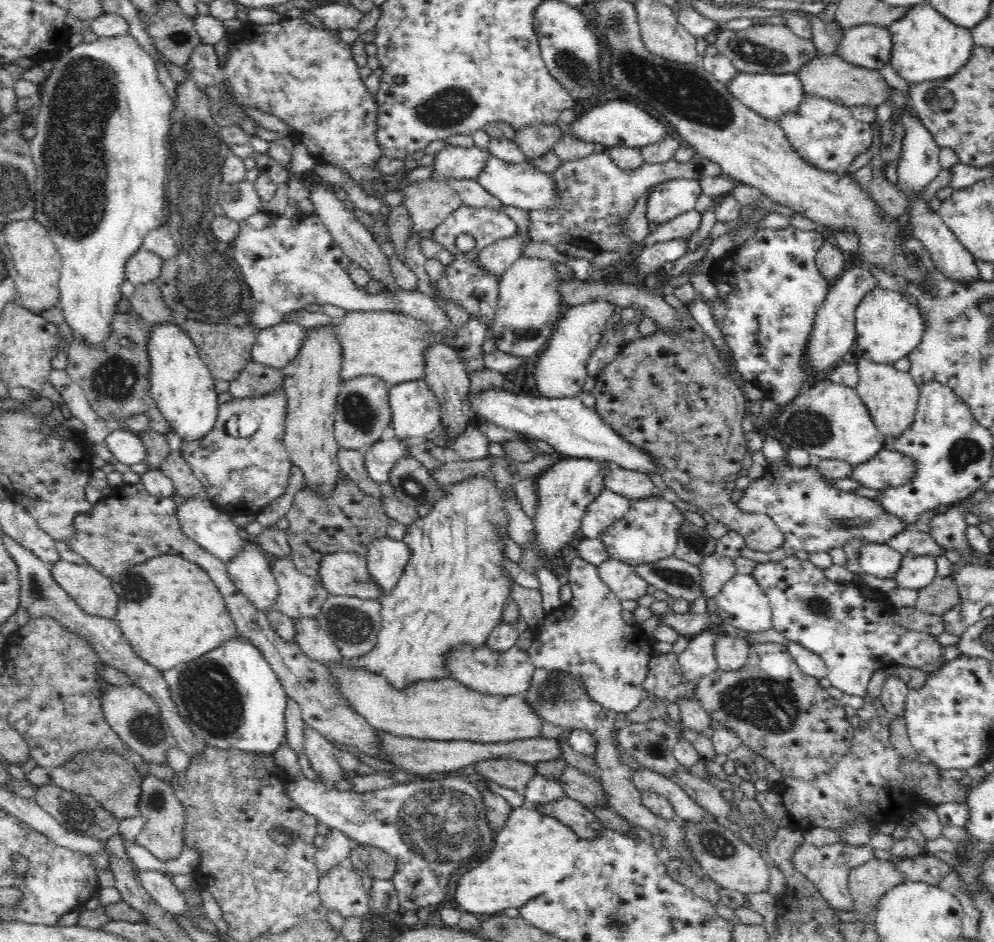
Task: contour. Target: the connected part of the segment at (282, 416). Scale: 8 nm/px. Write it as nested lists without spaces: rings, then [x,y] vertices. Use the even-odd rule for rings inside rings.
[[[278,386],[276,390],[260,396],[238,398],[218,406],[218,418],[214,430],[202,440],[184,440],[182,454],[186,464],[192,468],[194,478],[204,486],[208,498],[212,498],[220,506],[228,506],[228,514],[232,516],[258,516],[268,502],[282,496],[288,488],[288,476],[292,474],[290,456],[286,454],[284,434],[288,420],[288,394],[286,386]],[[234,416],[250,416],[256,420],[258,430],[252,436],[236,438],[230,436],[226,424]]]

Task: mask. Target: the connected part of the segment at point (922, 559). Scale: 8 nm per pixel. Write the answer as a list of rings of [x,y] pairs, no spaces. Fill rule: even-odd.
[[[904,556],[896,582],[900,588],[922,590],[936,580],[936,556]]]

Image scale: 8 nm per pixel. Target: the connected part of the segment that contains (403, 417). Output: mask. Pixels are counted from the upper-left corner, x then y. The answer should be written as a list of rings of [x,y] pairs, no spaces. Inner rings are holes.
[[[424,378],[392,386],[390,408],[398,442],[418,440],[442,428],[442,406]]]

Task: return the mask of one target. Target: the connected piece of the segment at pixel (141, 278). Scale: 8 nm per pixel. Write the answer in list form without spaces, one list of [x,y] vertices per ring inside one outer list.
[[[140,248],[138,252],[134,252],[134,256],[130,256],[126,264],[126,280],[130,280],[134,286],[158,282],[158,278],[162,276],[162,266],[164,260],[160,256]]]

